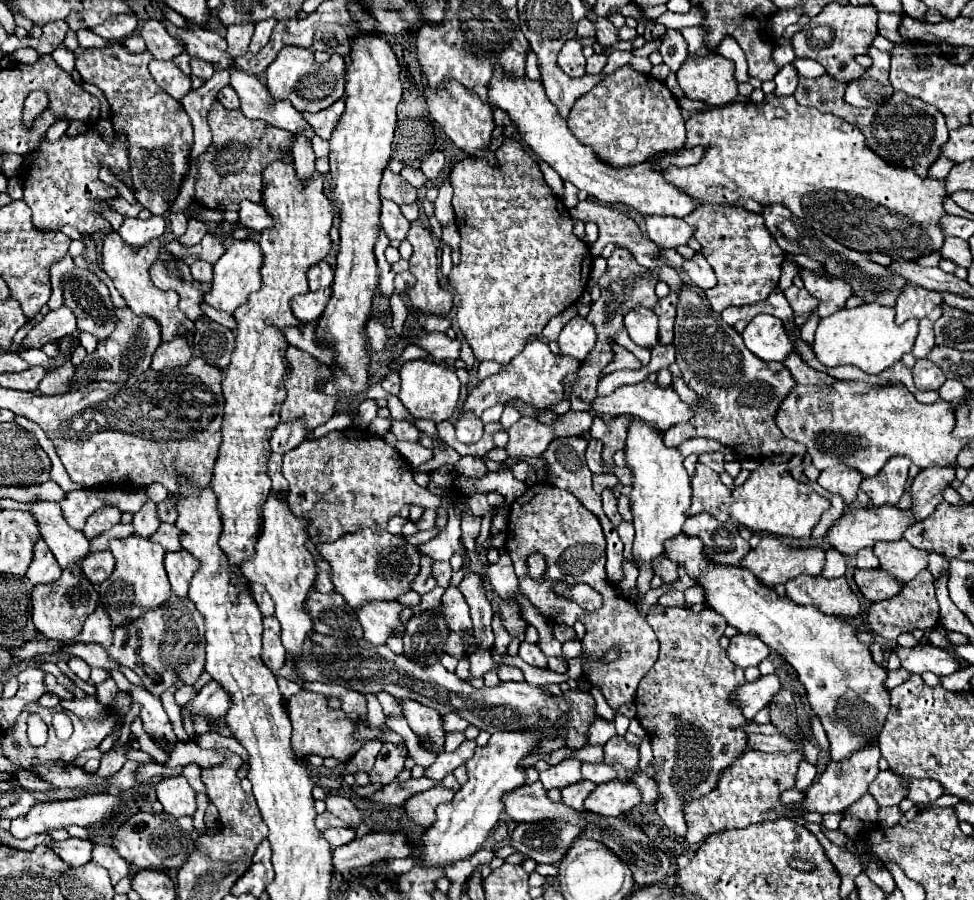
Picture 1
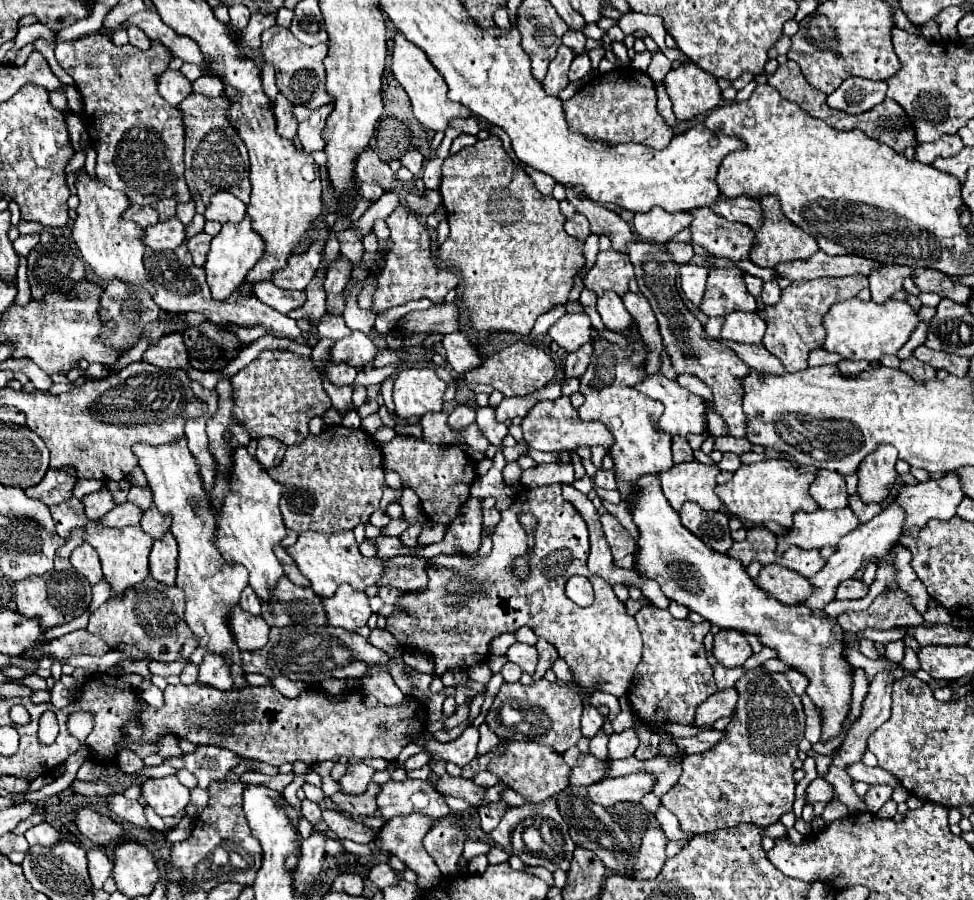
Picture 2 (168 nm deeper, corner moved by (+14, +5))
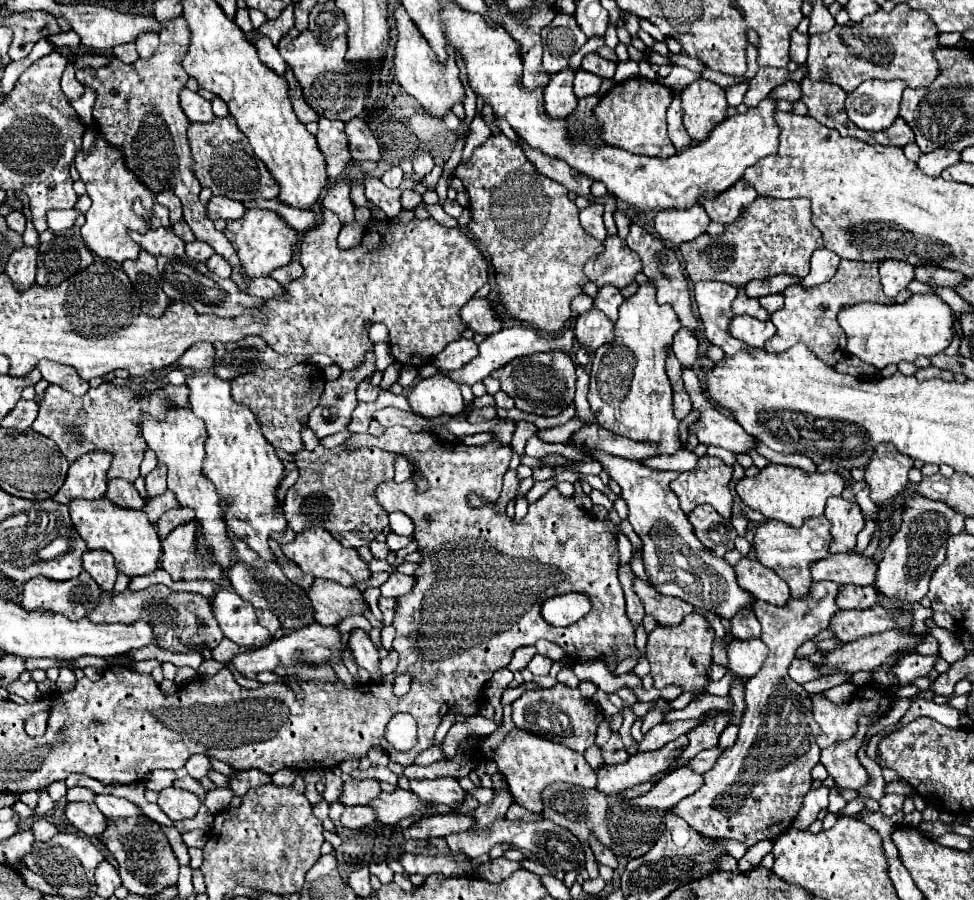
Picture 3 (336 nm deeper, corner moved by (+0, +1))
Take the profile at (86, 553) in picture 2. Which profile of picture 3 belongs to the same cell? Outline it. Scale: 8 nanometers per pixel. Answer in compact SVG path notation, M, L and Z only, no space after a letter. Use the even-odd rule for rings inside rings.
M88 550L84 556L84 570L100 584L102 590L112 590L116 582L116 568L114 568L114 558L106 550Z

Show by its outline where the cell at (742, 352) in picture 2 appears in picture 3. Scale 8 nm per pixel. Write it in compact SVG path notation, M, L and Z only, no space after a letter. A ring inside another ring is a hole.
M696 282L694 284L694 298L698 304L698 314L702 320L704 336L720 346L726 356L734 356L740 350L748 350L750 346L742 340L736 340L730 334L730 320L732 314L732 298L736 298L736 286L726 282Z

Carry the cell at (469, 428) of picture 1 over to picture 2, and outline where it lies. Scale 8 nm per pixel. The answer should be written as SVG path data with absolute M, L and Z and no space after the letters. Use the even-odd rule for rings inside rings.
M458 404L454 408L454 412L448 416L448 426L454 428L454 430L464 430L468 428L472 422L476 420L476 410L474 408L468 408L464 404Z

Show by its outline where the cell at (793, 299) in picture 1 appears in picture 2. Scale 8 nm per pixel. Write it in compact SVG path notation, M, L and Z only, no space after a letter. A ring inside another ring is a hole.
M776 280L764 282L764 284L762 284L762 294L760 294L760 298L762 298L762 302L764 302L766 306L776 304L776 302L780 300L780 286L778 286L778 282L776 282Z

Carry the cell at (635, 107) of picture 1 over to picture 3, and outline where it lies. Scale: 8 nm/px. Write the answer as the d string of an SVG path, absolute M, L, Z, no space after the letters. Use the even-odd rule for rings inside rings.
M642 76L628 78L612 88L614 90L602 96L598 106L592 110L592 116L598 122L598 136L610 146L620 146L636 154L656 158L668 158L676 154L676 148L666 134L666 108L672 102L672 92L664 84Z

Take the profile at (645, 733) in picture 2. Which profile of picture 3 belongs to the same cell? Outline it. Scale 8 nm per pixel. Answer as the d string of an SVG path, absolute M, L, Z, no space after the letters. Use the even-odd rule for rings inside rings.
M680 736L656 752L634 754L624 764L614 766L602 764L596 770L598 776L596 790L600 790L602 794L620 794L620 790L628 790L636 784L648 782L656 774L670 770L676 764L678 756L684 752L684 748L686 748L686 736Z

